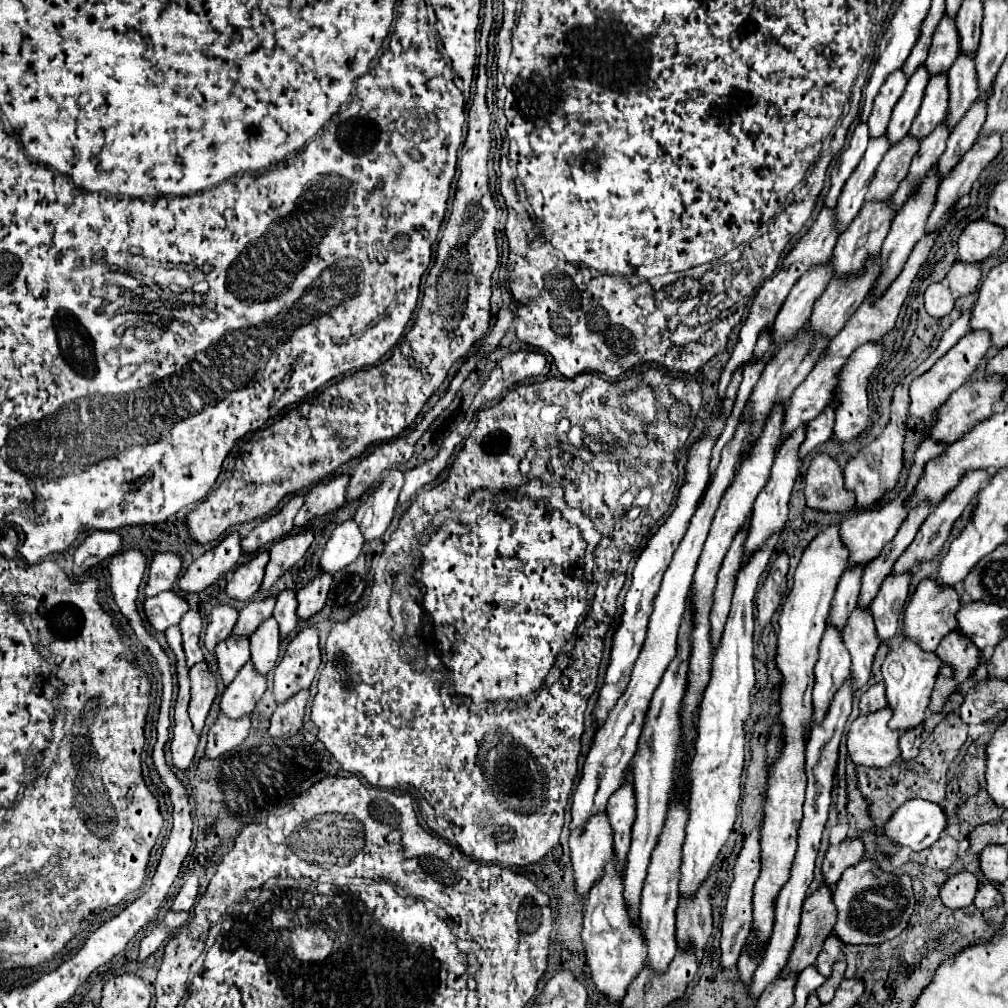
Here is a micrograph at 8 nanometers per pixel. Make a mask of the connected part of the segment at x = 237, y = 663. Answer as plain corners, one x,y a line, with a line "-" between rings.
230,634
224,642
216,644
214,654
218,658
218,672
222,676
224,686
228,686
238,674
238,670
250,660
248,642
248,638
234,638
234,634

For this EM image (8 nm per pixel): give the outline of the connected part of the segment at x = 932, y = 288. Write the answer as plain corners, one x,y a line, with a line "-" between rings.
942,282
930,284
924,292
924,308
934,318
948,316
954,308
954,296
952,296
950,288
944,286

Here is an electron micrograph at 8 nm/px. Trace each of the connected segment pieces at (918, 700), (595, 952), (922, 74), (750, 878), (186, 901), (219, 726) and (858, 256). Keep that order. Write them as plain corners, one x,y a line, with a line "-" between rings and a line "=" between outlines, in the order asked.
904,640
896,652
888,652
888,656
882,664
888,708
892,708
892,712
894,712
890,726
892,726
892,730
904,732
900,738
900,760
908,760
918,754
918,746
922,742
920,740
920,732
922,732
920,724
926,720
928,700
930,700
940,666
942,666
942,662
934,654
920,650
920,646
910,640
=
612,856
604,864
604,874
600,882
596,882
596,886
592,886
592,890
588,892
584,908
584,930
582,930
586,964
590,966
592,980
596,988
602,994
606,994
612,1002
620,1002
624,998
630,982
646,964
646,952
648,952
644,950
644,938
640,938
640,920
636,920
636,926
628,922
628,906
624,902
622,892
624,892
624,880
622,874
616,870
616,858
=
924,64
908,80
908,86
906,86
902,98
898,100
898,104
892,112
892,120
890,120
890,126
888,126
888,132
886,132
890,144
896,144
898,140
902,140
908,134
912,120
916,118
916,114
920,110
920,102
922,102
924,88
926,88
928,80
930,78
928,78
928,70
924,70
=
760,828
752,830
746,838
744,838
744,846
738,854
738,860
734,864
734,880
730,884
730,892
728,892
728,902
726,902
726,910
724,910
724,918
722,918
722,938
720,938
720,948
722,948
722,968
730,968
736,964
738,954
752,930
752,890
754,890
754,882
760,876
=
190,876
172,902
172,910
190,910
198,898
198,876
=
220,712
216,724
208,732
206,756
216,758
216,756
222,756
224,752
236,748
240,742
244,742
244,738
248,736
248,730
250,730
250,716
232,720
224,712
=
864,202
864,206
860,208
860,214
852,220
852,226
848,226
848,230
844,230
844,234
838,236
836,248
832,252
834,276
856,274
864,268
868,258
880,254
880,246
890,230
892,218
894,218
894,214
892,214
892,210
888,210
888,202

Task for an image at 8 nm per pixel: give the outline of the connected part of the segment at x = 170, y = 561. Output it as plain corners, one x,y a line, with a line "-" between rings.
158,552
150,564
148,584
144,588
146,598
170,590
176,584
176,578
182,570
182,556
178,552

